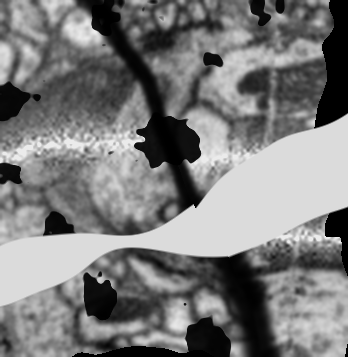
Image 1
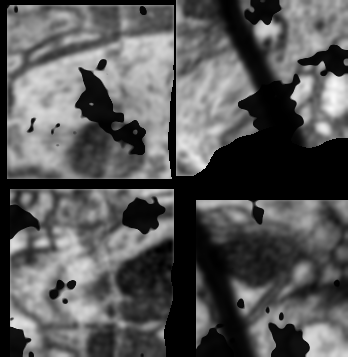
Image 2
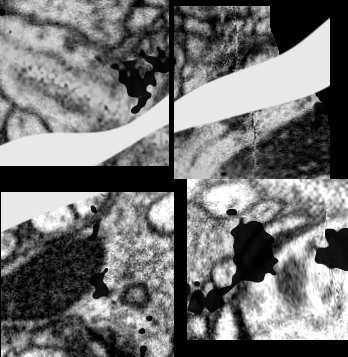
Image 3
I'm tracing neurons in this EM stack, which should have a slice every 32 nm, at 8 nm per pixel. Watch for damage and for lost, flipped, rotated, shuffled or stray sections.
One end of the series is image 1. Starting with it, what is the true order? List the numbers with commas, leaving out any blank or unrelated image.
1, 3, 2

